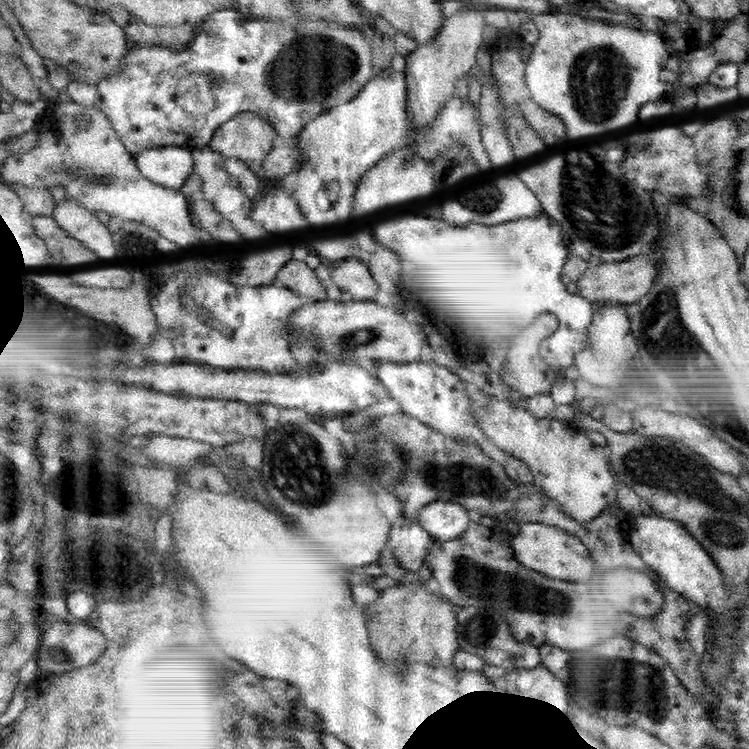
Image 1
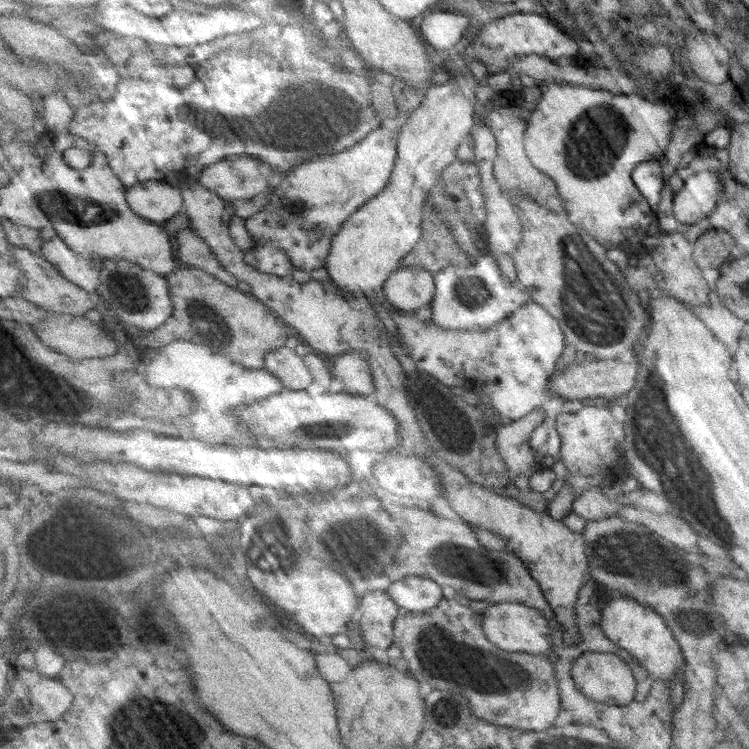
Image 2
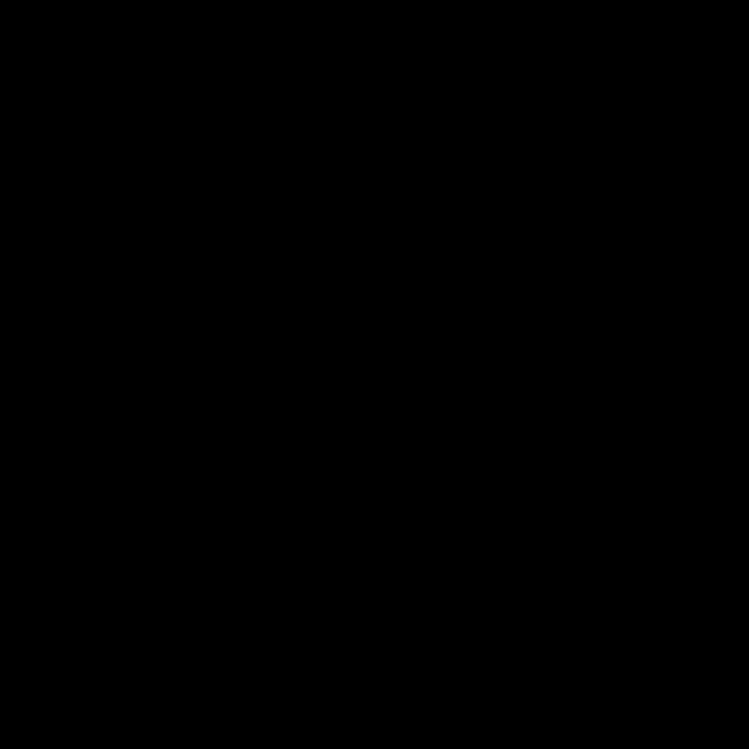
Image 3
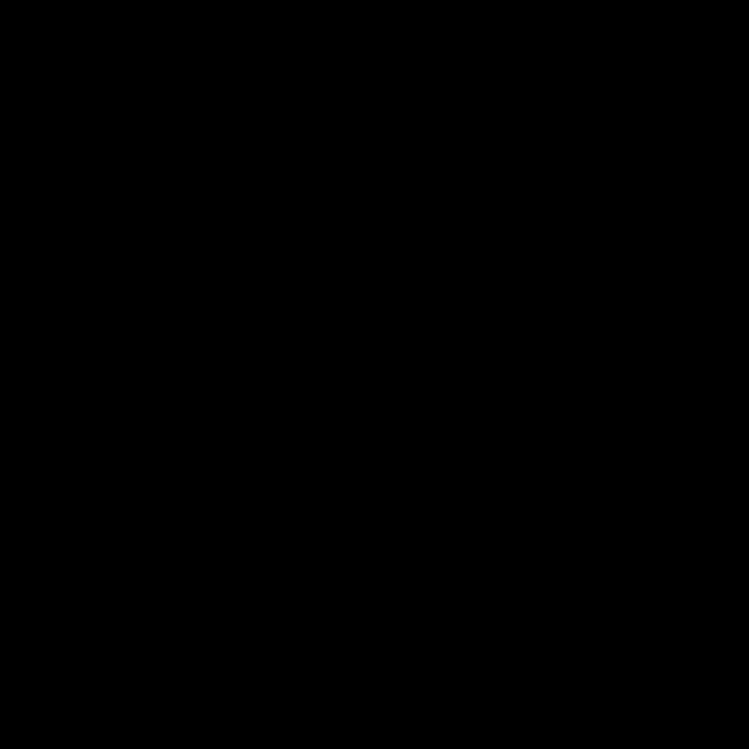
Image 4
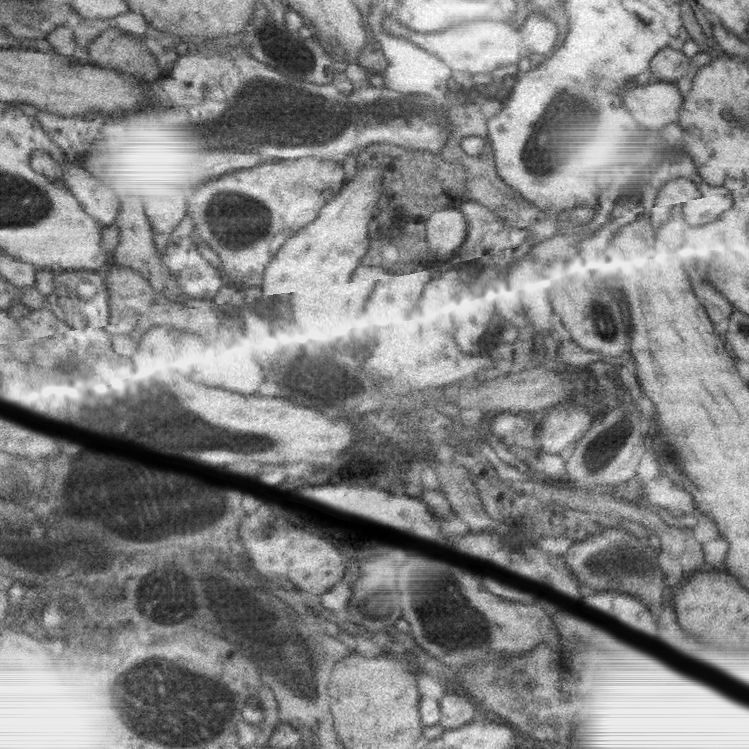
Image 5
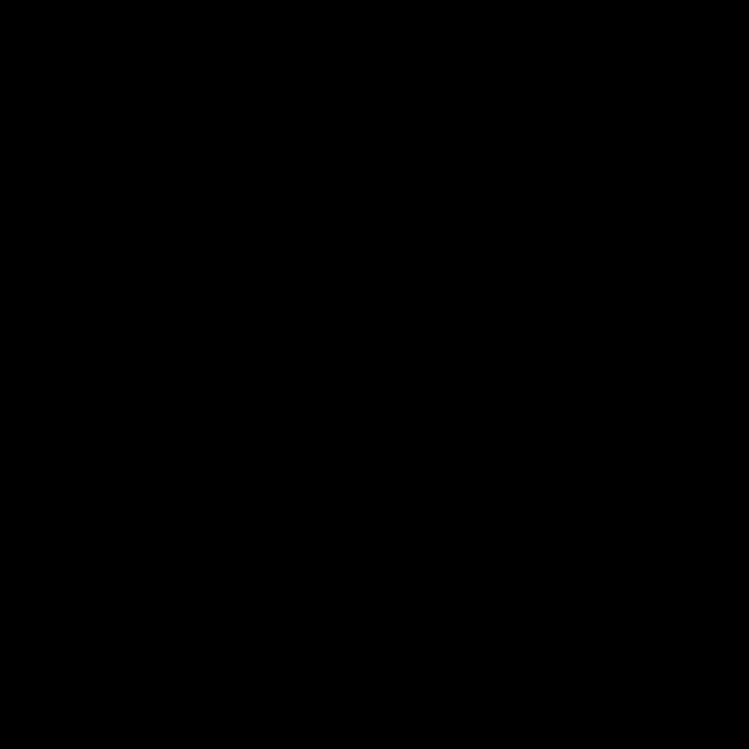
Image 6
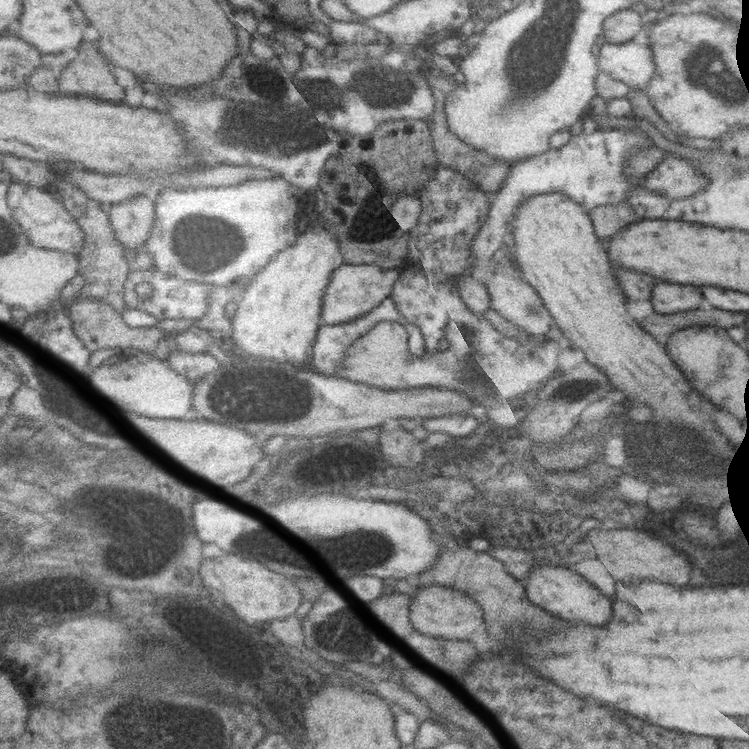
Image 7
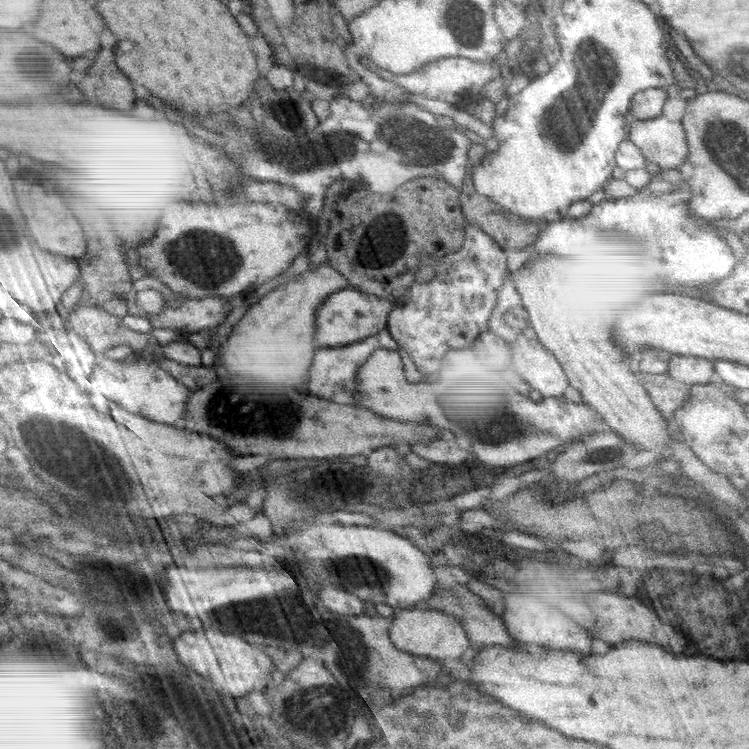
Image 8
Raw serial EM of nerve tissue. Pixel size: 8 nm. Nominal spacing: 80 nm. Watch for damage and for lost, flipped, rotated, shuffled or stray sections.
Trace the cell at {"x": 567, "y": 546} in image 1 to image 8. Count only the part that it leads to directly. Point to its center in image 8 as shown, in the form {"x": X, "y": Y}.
{"x": 436, "y": 635}

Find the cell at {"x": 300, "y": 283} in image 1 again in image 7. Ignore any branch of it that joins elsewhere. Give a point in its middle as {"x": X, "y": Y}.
{"x": 197, "y": 366}

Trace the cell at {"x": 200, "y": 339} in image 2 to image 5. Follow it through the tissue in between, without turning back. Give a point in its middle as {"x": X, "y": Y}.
{"x": 134, "y": 305}

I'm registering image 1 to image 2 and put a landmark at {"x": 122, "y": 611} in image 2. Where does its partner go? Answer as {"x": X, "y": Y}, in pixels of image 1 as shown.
{"x": 147, "y": 548}

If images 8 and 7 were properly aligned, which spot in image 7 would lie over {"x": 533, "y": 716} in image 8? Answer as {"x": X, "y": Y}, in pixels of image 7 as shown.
{"x": 551, "y": 686}

